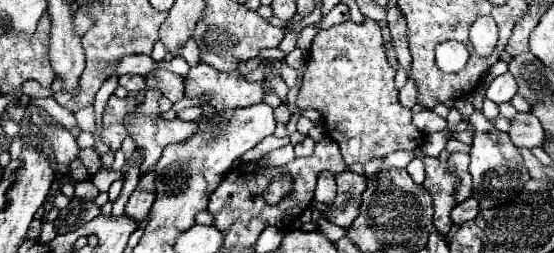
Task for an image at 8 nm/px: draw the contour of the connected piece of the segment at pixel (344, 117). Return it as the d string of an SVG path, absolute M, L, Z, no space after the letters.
M368 18L362 24L346 20L314 36L296 104L300 110L314 108L322 114L326 132L338 142L346 164L364 164L374 156L384 158L394 150L413 150L424 162L426 177L423 186L434 200L434 226L438 234L446 236L452 228L450 210L456 206L456 174L446 172L446 162L421 152L424 134L412 126L412 112L400 106L394 74L396 70L386 58L378 22Z

